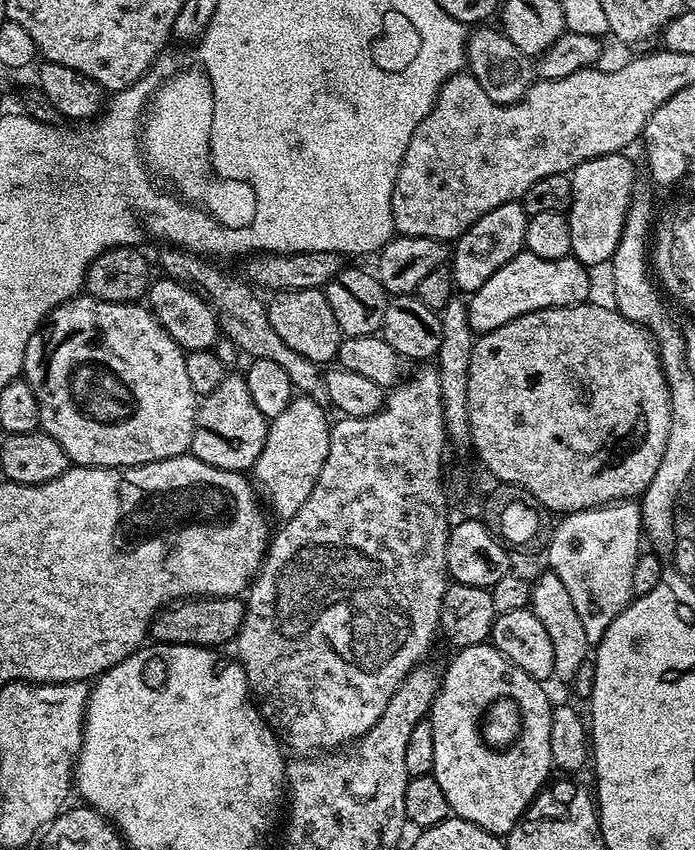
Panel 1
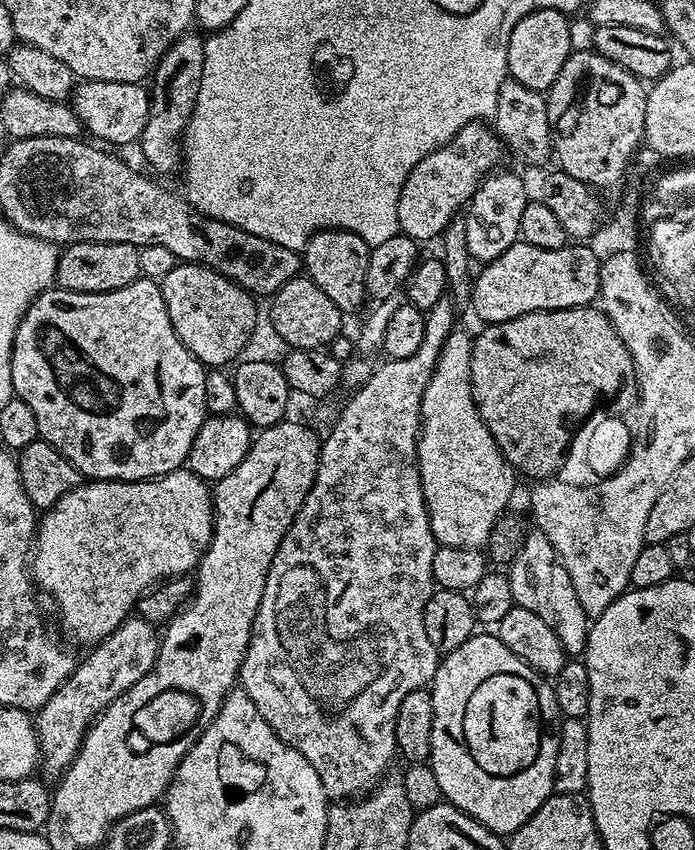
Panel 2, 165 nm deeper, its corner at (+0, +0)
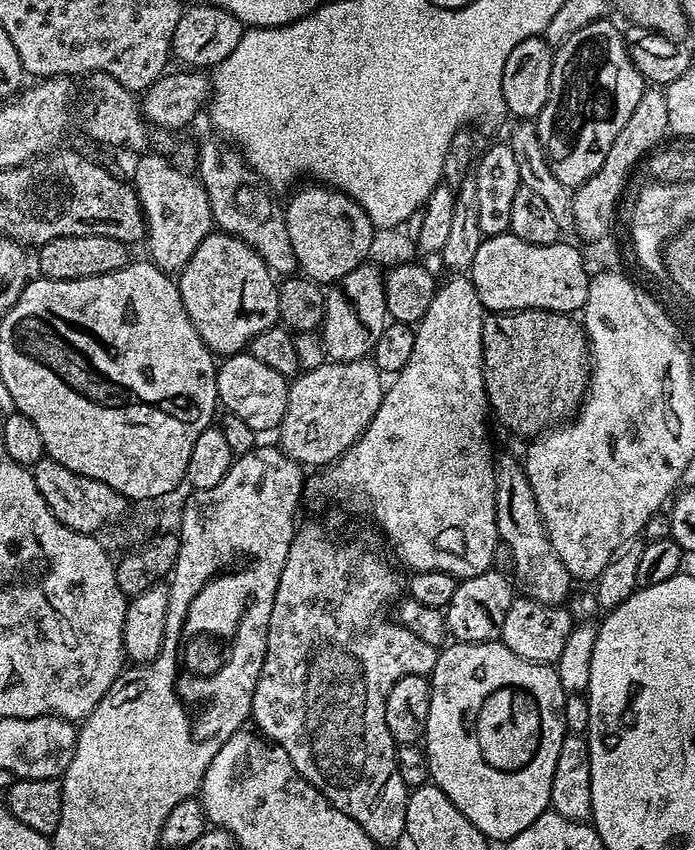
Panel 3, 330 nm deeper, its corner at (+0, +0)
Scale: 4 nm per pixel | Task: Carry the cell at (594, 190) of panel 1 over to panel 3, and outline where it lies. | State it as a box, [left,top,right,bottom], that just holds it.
[534,18,646,190]

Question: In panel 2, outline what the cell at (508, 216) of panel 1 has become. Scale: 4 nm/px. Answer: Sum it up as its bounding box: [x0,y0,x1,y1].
[463,172,530,262]

